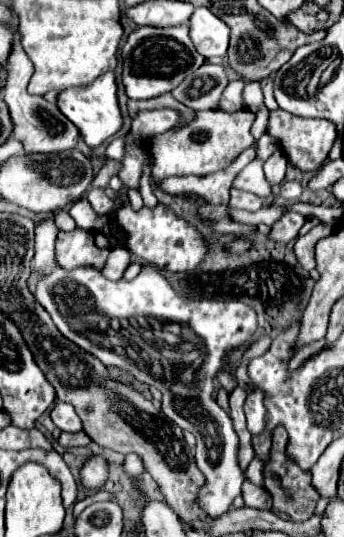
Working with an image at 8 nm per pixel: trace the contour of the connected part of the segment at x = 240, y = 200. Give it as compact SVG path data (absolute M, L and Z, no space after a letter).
M231 190L231 202L229 206L233 208L241 208L241 210L249 210L249 212L255 212L259 208L265 208L272 204L273 196L268 198L260 198L255 196L255 194L249 194L249 192L241 192L241 190Z

